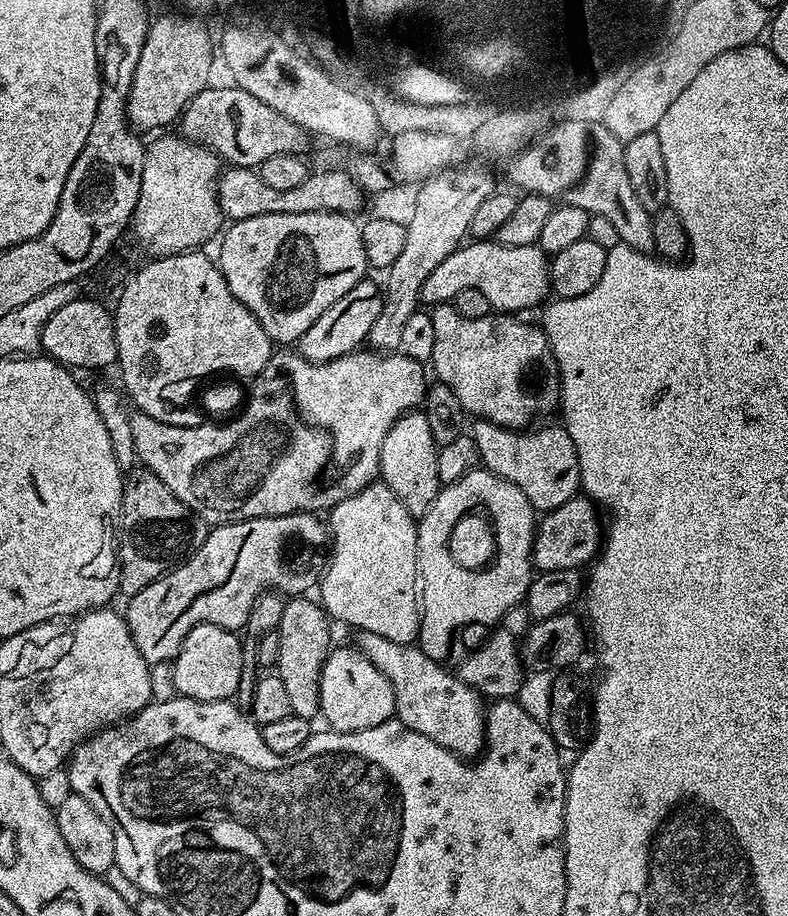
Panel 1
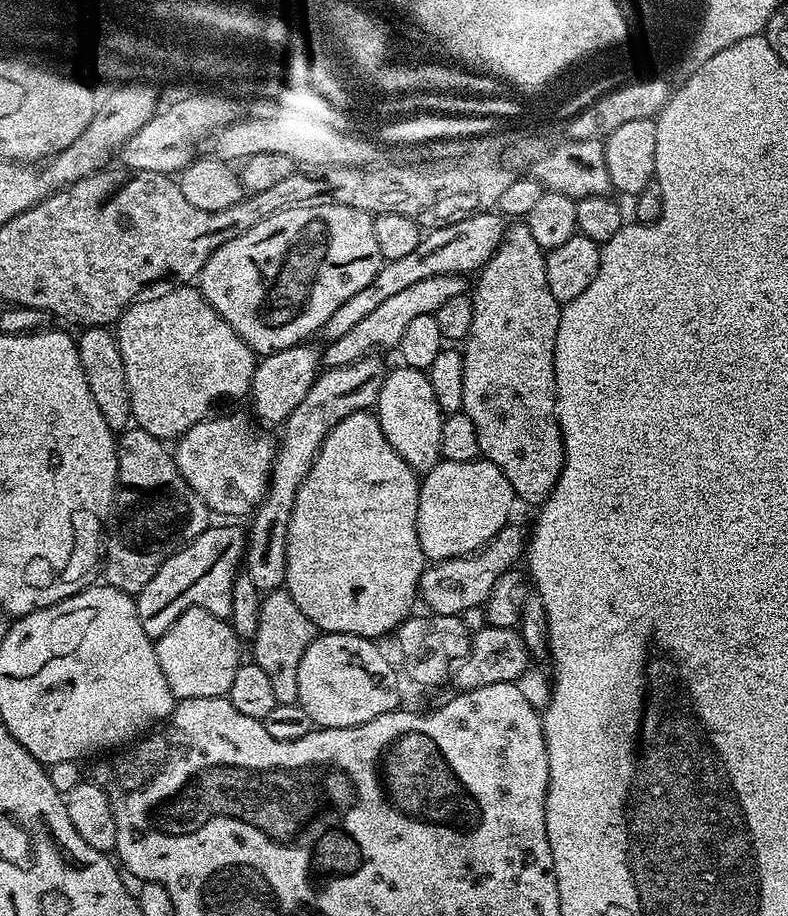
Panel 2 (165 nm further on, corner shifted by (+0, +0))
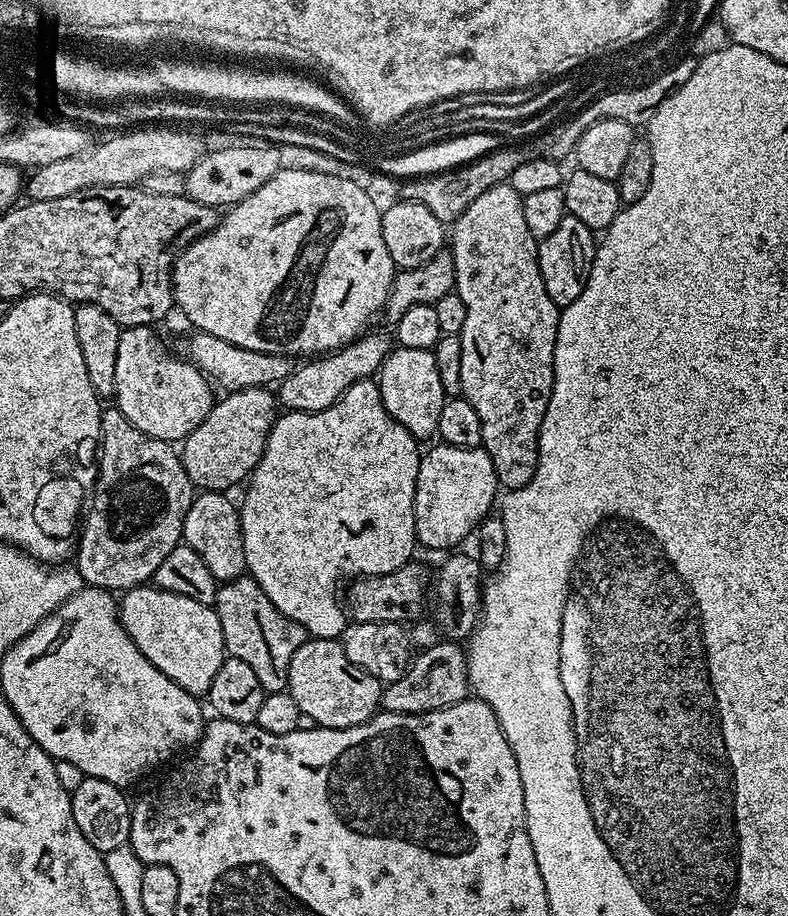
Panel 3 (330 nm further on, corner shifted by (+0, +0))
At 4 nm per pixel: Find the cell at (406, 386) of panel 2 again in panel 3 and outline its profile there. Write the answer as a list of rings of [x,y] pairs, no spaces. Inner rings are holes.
[[[393,347],[378,373],[378,383],[384,409],[396,419],[410,434],[417,438],[437,435],[438,418],[446,399],[442,378],[438,378],[438,362],[433,349],[410,350]]]

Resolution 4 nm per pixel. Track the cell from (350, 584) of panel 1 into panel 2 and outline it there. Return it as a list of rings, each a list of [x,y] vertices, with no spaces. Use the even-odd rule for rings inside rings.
[[[371,411],[355,412],[350,418],[342,418],[338,426],[334,426],[328,432],[328,437],[322,442],[302,486],[296,491],[294,498],[294,510],[290,514],[290,526],[288,527],[288,545],[286,546],[286,578],[284,587],[288,589],[290,598],[298,605],[298,610],[314,622],[314,626],[321,633],[345,632],[351,636],[367,636],[369,638],[381,638],[387,634],[395,633],[403,620],[413,615],[415,604],[418,604],[420,591],[420,575],[426,567],[426,557],[422,546],[418,542],[418,530],[416,519],[418,518],[418,494],[420,493],[420,480],[417,473],[412,471],[408,463],[400,457],[386,442],[386,434],[382,434],[380,421]]]

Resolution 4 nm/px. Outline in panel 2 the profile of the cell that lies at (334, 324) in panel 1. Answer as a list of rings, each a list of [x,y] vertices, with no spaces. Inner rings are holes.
[[[301,342],[293,348],[269,352],[259,357],[252,379],[250,401],[252,400],[252,408],[262,423],[283,425],[294,406],[306,398],[306,390],[310,390],[322,368],[321,353],[315,352],[310,345],[311,343]]]

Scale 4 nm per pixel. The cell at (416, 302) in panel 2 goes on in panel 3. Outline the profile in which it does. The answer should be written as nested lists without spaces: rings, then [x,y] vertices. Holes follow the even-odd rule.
[[[369,331],[350,344],[335,349],[319,358],[308,358],[303,361],[278,386],[278,400],[290,412],[317,412],[326,410],[354,386],[354,382],[373,379],[390,351],[390,340],[380,332]],[[369,335],[369,336],[368,336]],[[305,363],[305,364],[304,364]],[[285,404],[285,405],[284,405]]]

